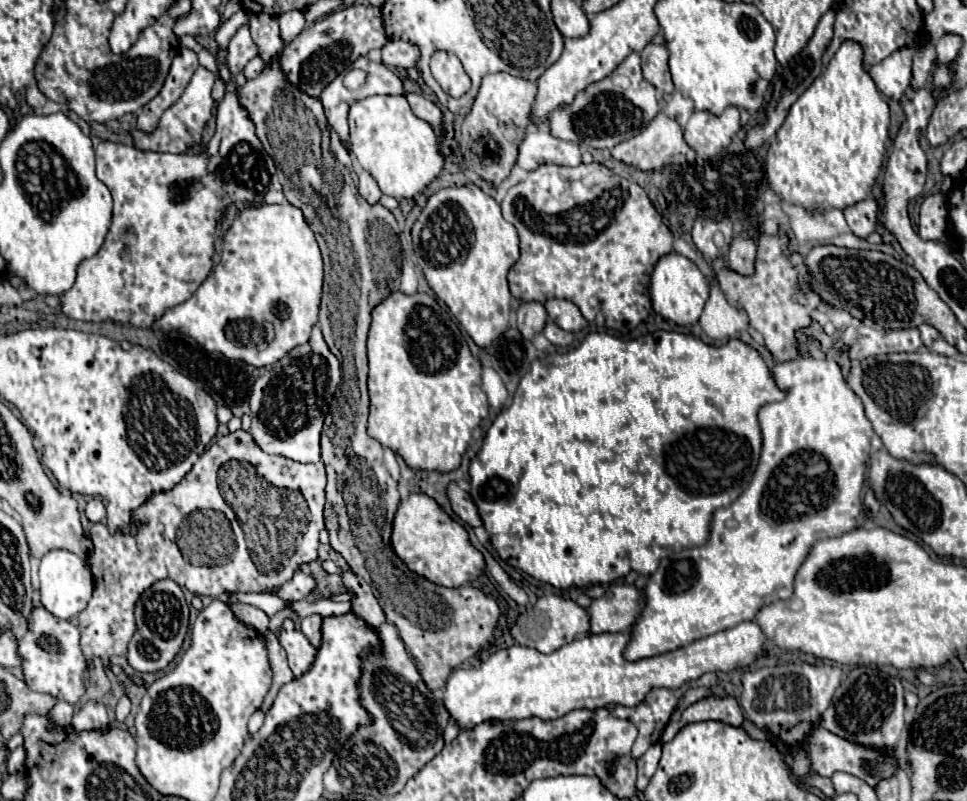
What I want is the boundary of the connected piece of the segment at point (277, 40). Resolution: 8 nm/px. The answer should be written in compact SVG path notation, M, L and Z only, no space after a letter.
M253 14L249 20L249 30L253 42L259 46L259 56L265 62L275 60L283 50L277 18L269 14Z

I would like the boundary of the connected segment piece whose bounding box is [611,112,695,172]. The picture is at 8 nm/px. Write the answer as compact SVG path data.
M659 112L651 124L641 130L637 136L617 144L613 150L611 150L611 156L627 166L633 166L637 170L645 170L645 172L655 172L655 170L661 170L663 166L671 166L671 164L683 164L683 162L693 162L695 160L695 152L685 144L683 140L683 130L681 126L667 118L663 112Z

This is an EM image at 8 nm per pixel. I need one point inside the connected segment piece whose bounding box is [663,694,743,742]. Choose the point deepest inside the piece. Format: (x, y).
(724, 708)

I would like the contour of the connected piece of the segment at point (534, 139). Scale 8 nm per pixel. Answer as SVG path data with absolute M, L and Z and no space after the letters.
M529 130L519 146L517 166L523 170L535 170L541 164L577 166L581 164L581 148L573 142L559 140L547 130Z

